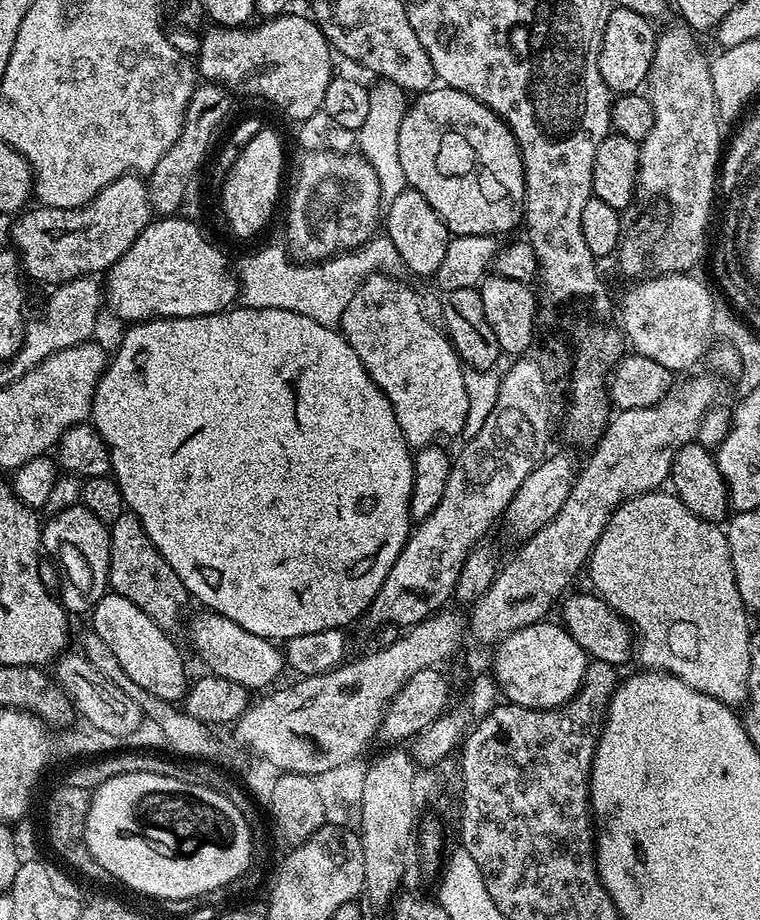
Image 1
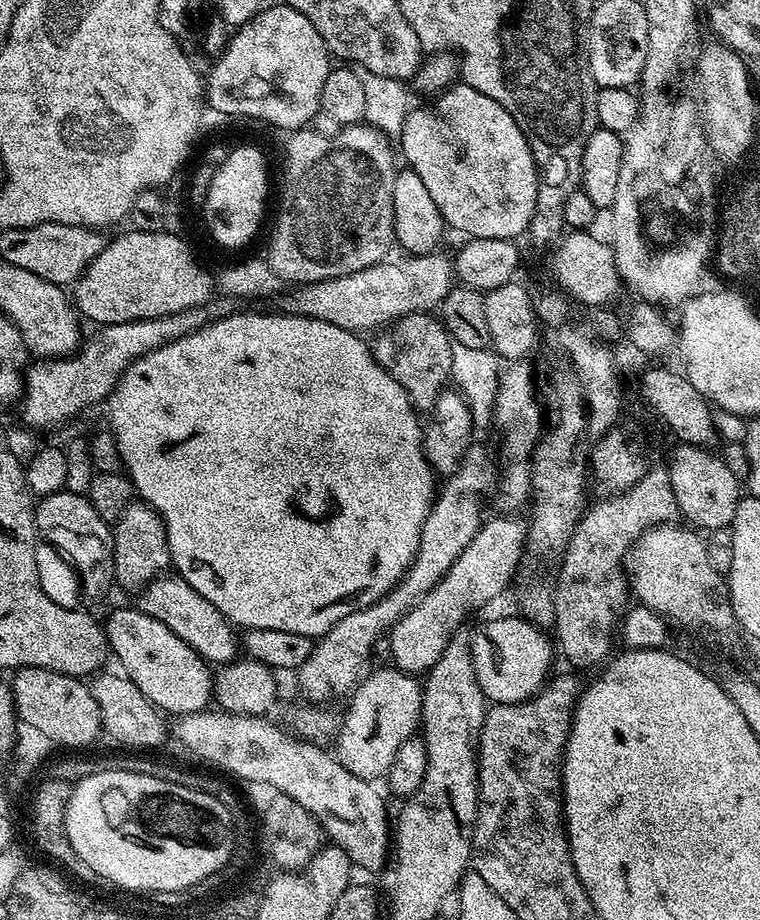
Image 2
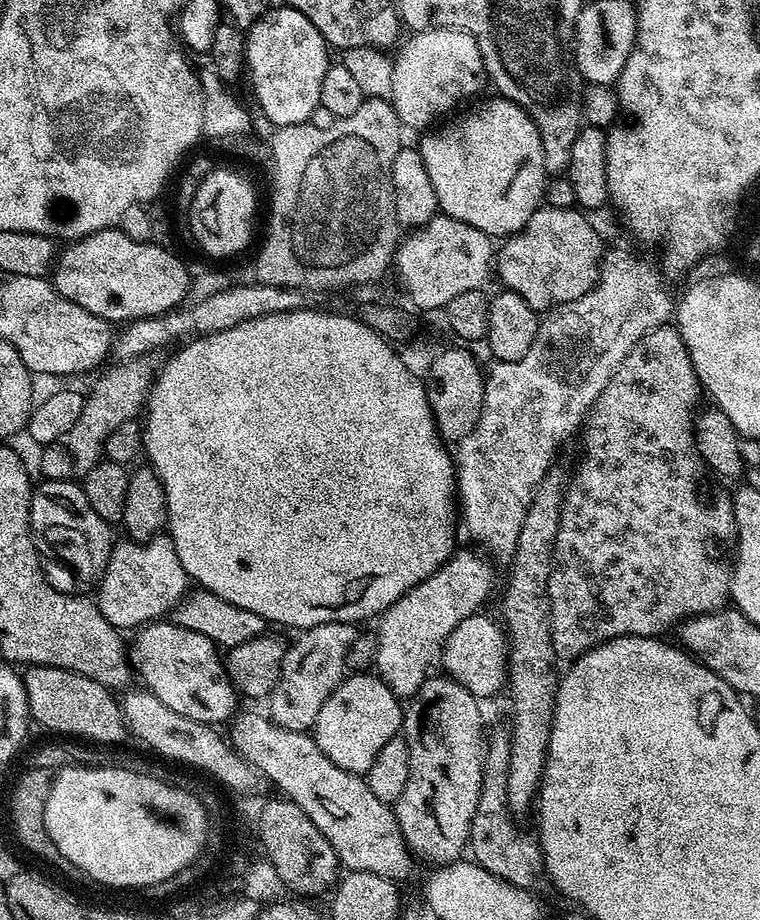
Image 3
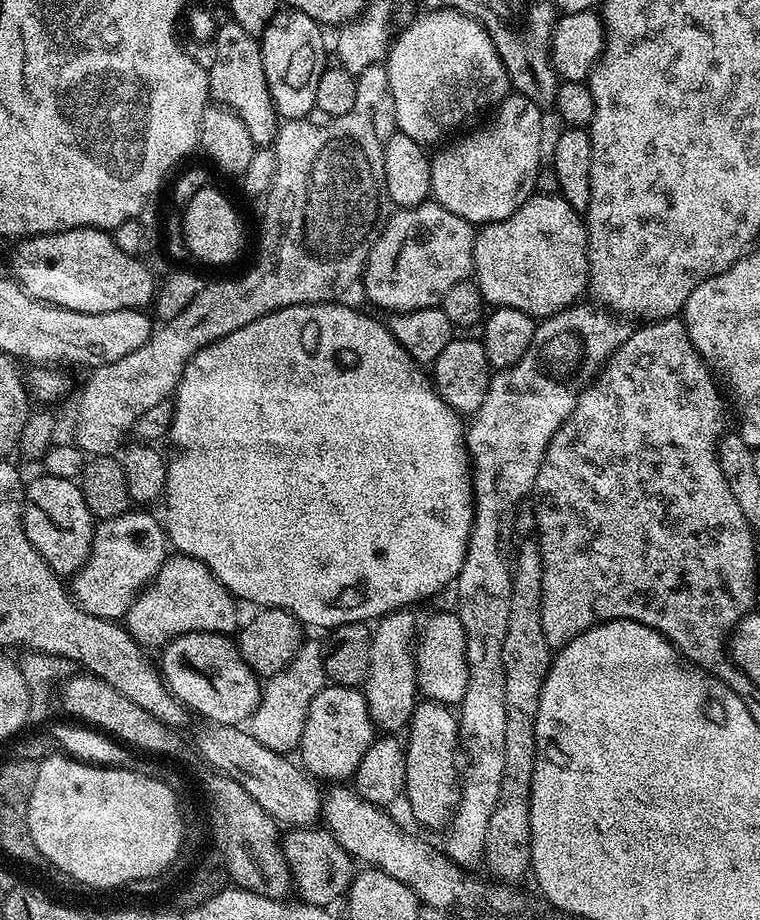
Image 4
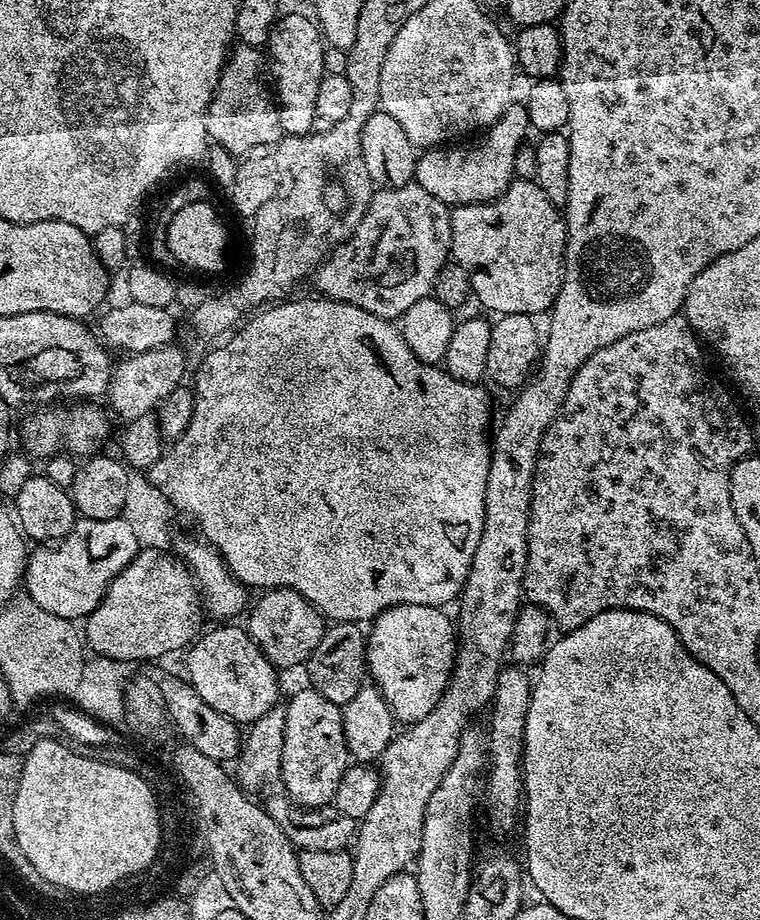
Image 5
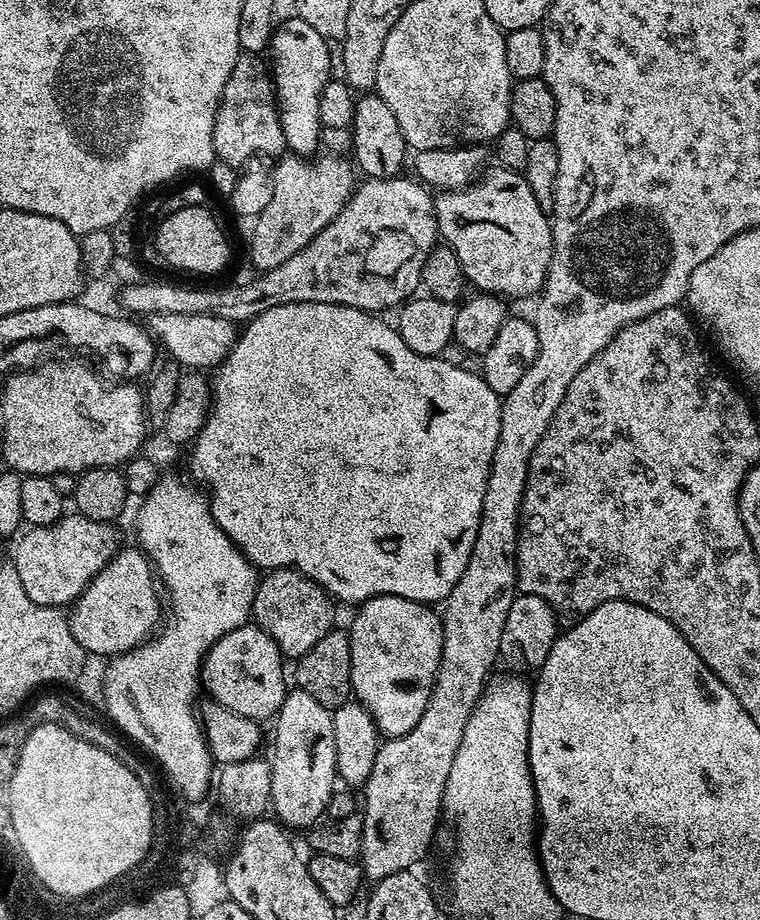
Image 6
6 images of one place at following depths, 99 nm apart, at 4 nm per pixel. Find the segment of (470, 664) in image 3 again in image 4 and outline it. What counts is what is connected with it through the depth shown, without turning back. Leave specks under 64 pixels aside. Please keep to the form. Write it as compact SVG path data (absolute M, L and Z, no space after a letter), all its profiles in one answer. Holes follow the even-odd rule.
M455 611L440 612L423 621L414 645L416 654L416 687L421 697L437 704L459 705L466 694L468 681L468 651L466 630Z

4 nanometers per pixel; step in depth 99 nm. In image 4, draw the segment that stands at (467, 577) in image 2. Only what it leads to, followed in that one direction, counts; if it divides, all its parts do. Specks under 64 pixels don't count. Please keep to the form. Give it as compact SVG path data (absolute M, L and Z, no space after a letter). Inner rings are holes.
M405 606L389 612L380 617L372 633L370 664L362 683L362 691L373 725L384 734L399 733L399 728L407 729L418 703L414 651L418 639L418 620L416 624L416 616L412 611L411 607Z

